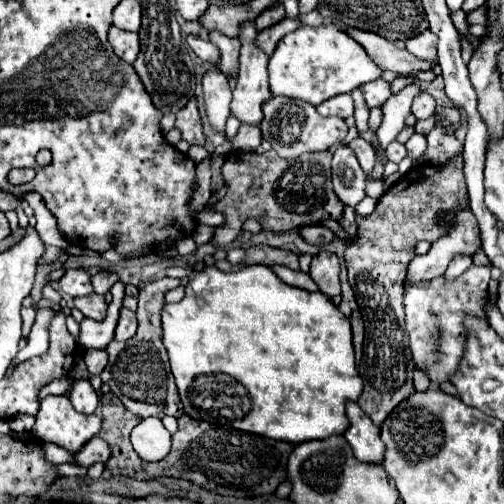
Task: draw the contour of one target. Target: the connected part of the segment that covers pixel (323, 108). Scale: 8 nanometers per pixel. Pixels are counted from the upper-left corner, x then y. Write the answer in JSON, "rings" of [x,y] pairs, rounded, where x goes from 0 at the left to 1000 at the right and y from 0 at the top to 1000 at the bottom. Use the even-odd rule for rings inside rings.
{"rings":[[[673,187],[657,198],[645,198],[641,206],[629,210],[629,218],[641,230],[677,230],[677,234],[692,234],[700,230],[700,198],[692,187]]]}

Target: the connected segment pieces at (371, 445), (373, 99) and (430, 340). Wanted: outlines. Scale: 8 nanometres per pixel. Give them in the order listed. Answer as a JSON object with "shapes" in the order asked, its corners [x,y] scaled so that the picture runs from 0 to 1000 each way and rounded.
{"shapes":[[[[688,798],[688,829],[692,849],[685,853],[685,869],[700,889],[700,901],[716,917],[760,917],[764,885],[752,869],[752,845],[736,841],[728,821],[712,810],[708,798]]],[[[752,155],[752,159],[720,167],[720,187],[724,187],[724,198],[728,198],[732,214],[756,210],[768,198],[768,190],[776,190],[776,171],[760,155]]],[[[938,524],[935,532],[927,532],[903,556],[887,556],[883,548],[875,548],[875,552],[831,560],[831,563],[819,563],[819,567],[804,571],[804,623],[808,623],[808,659],[815,667],[819,718],[823,718],[827,734],[847,742],[855,762],[867,766],[867,770],[879,758],[895,758],[895,746],[903,746],[903,738],[911,734],[911,722],[915,722],[915,710],[919,710],[919,690],[923,690],[923,679],[927,679],[927,651],[919,651],[919,635],[927,627],[966,631],[962,599],[966,599],[970,540],[974,540],[974,524],[966,524],[966,528],[942,528]]]]}

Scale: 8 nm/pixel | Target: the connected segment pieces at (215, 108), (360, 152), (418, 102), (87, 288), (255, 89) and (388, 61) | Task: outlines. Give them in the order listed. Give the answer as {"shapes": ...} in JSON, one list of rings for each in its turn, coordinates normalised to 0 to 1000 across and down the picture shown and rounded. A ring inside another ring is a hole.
{"shapes":[[[[419,135],[403,151],[403,190],[407,190],[407,214],[411,230],[427,258],[446,258],[446,238],[454,230],[454,202],[458,202],[458,175],[454,155],[442,151],[431,135]]],[[[716,270],[704,274],[700,282],[692,282],[692,290],[700,294],[700,302],[704,302],[704,310],[708,310],[720,341],[732,345],[736,333],[740,333],[740,325],[744,325],[744,298],[740,298],[740,290],[728,286],[728,278],[720,278]]],[[[839,183],[839,187],[831,187],[831,190],[819,198],[815,222],[819,222],[823,234],[855,234],[855,230],[863,226],[863,210],[867,210],[863,194],[859,194],[855,187]]],[[[153,532],[153,536],[133,536],[133,540],[117,552],[113,563],[117,563],[117,571],[121,571],[129,583],[137,583],[137,587],[145,587],[145,591],[153,591],[153,587],[173,587],[173,583],[185,579],[177,540],[161,536],[161,532]]],[[[506,44],[482,48],[482,56],[474,56],[478,139],[470,151],[470,175],[462,179],[458,222],[482,246],[514,246],[522,238],[518,206],[538,194],[530,159],[534,111],[506,91],[510,67],[514,60],[506,56]]],[[[685,56],[685,63],[708,79],[724,103],[744,119],[744,127],[752,127],[752,135],[760,139],[776,139],[784,147],[808,151],[815,143],[831,143],[831,139],[855,139],[863,123],[843,123],[843,119],[827,119],[819,107],[812,107],[808,99],[792,99],[780,83],[772,83],[768,75],[744,67],[744,63],[720,63],[712,56]]]]}

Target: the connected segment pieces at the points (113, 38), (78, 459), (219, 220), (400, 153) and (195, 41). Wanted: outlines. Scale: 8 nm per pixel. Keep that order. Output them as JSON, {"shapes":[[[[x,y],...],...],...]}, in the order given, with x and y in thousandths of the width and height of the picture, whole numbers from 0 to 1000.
{"shapes":[[[[220,52],[220,60],[216,60],[216,83],[220,83],[228,107],[240,119],[264,127],[264,119],[276,107],[276,67],[272,63],[244,63],[244,60]]],[[[181,869],[157,897],[149,897],[141,905],[145,905],[149,925],[177,929],[185,917],[208,917],[216,909],[216,901],[220,901],[220,893],[200,869]]],[[[399,417],[391,429],[395,429],[395,440],[411,444],[411,448],[438,448],[442,444],[442,425],[423,421],[423,417]]],[[[776,282],[772,290],[768,290],[768,317],[772,321],[796,321],[804,310],[808,310],[808,298],[804,298],[804,290],[800,286],[792,286],[792,282]]],[[[371,71],[371,91],[407,123],[431,127],[435,123],[435,99],[427,95],[427,87],[419,87],[415,79],[403,79],[395,71]]]]}

